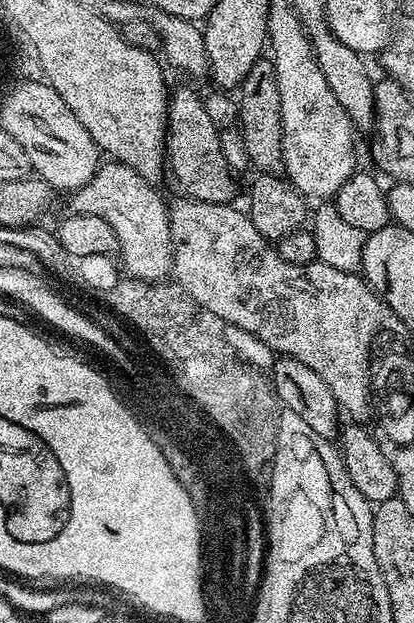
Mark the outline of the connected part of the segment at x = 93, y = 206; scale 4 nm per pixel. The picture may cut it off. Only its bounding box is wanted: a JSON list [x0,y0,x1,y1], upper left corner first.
[68,160,173,283]

